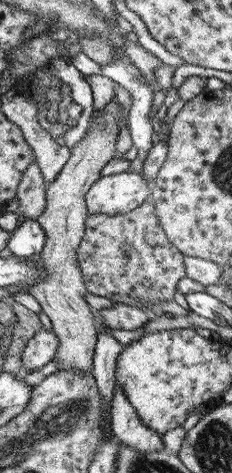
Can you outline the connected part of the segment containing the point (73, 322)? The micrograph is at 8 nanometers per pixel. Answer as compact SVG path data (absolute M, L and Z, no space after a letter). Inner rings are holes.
M114 95L101 112L100 119L90 121L88 132L72 147L69 161L46 189L46 204L37 222L44 229L47 241L39 253L41 259L36 266L40 266L42 272L48 272L48 275L32 287L18 287L18 291L35 297L42 311L51 319L52 331L60 341L53 359L58 363L58 372L78 369L78 372L86 374L92 372L94 367L94 347L99 323L85 300L88 291L76 263L76 249L84 236L85 219L89 214L85 194L100 179L104 167L116 157L116 145L123 127L123 109Z

